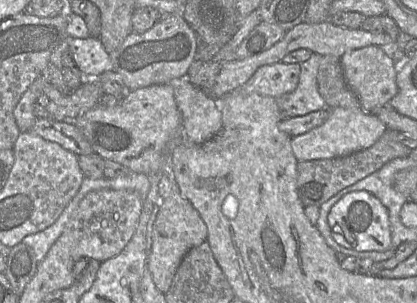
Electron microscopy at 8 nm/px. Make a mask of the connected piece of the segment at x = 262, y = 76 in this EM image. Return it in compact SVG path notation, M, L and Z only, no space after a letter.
M282 61L259 67L237 90L278 98L296 89L300 76L299 63Z

